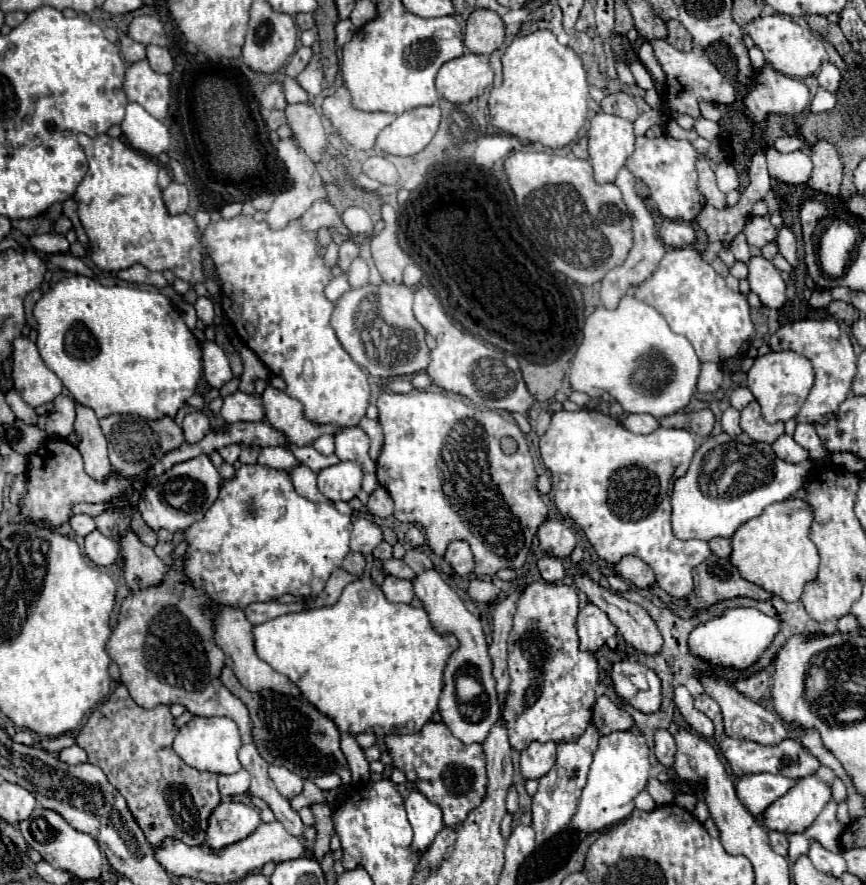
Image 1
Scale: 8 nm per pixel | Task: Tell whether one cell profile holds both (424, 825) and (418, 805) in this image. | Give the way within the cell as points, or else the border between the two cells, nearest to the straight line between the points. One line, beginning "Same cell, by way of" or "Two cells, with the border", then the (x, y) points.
Same cell, by way of (423, 815)

